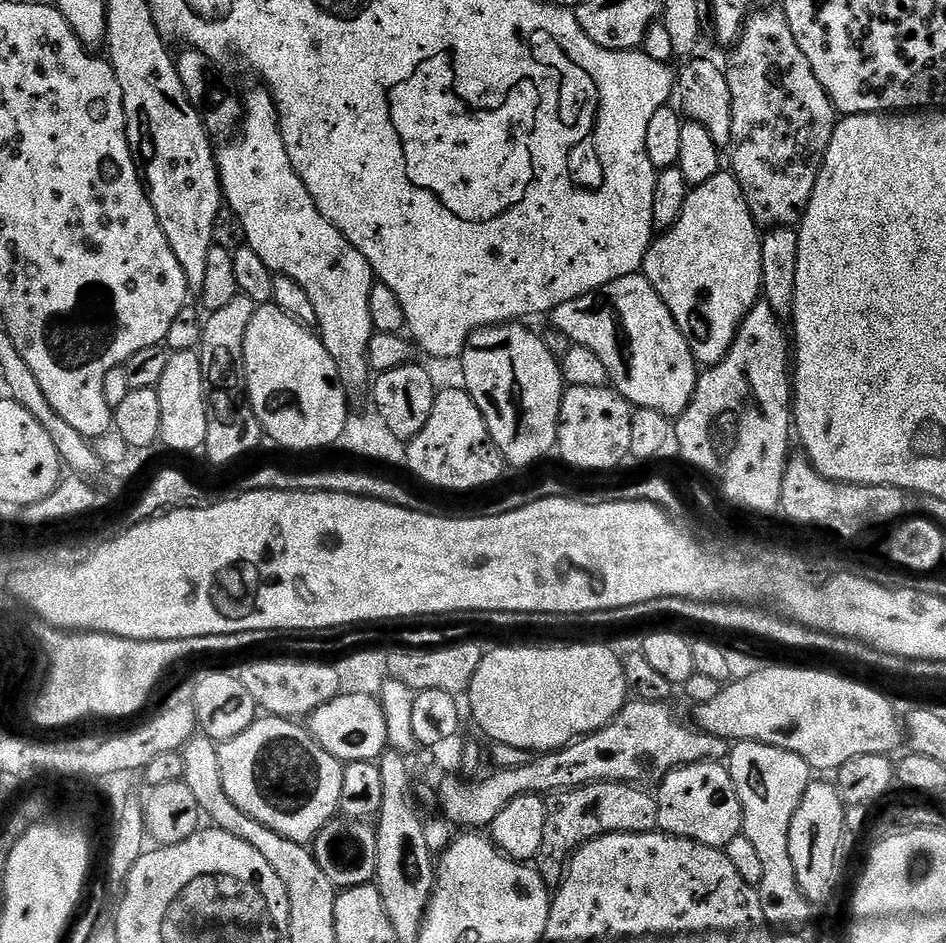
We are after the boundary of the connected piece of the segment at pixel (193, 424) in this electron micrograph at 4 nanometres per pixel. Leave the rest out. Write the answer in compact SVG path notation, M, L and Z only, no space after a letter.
M173 351L166 362L162 382L155 390L158 394L158 402L162 406L159 443L165 444L172 452L199 453L206 442L208 425L208 403L202 382L202 362L199 351Z

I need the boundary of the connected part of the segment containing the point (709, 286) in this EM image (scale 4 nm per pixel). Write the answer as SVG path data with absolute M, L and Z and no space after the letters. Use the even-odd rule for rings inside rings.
M722 170L710 182L695 185L682 206L682 214L672 228L667 229L648 246L642 273L669 307L678 330L685 335L697 365L711 366L722 362L738 334L740 324L761 299L762 239L761 229L746 206L744 191L731 171Z

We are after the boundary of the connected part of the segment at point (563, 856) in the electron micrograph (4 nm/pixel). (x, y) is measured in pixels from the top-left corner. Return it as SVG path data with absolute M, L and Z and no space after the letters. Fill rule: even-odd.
M599 780L597 784L554 792L551 793L547 806L546 826L542 830L542 847L538 850L534 867L549 886L559 885L572 853L577 852L586 842L611 832L642 834L658 829L655 795L643 787L622 782Z

